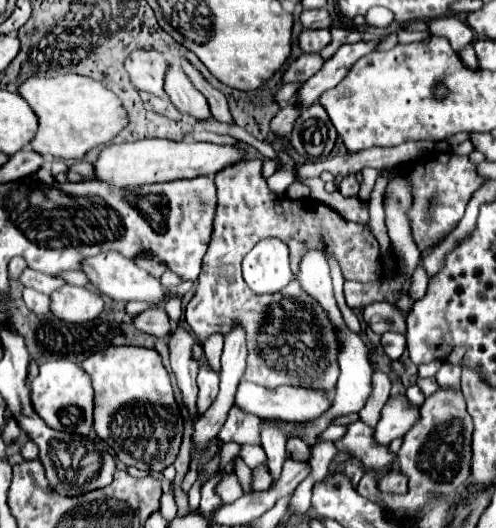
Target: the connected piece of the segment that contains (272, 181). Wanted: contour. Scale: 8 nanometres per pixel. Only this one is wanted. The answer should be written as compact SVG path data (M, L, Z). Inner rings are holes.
M282 168L280 172L274 172L266 182L268 182L268 188L270 188L272 194L282 196L282 194L286 192L286 188L294 182L294 178L292 178L292 170Z

